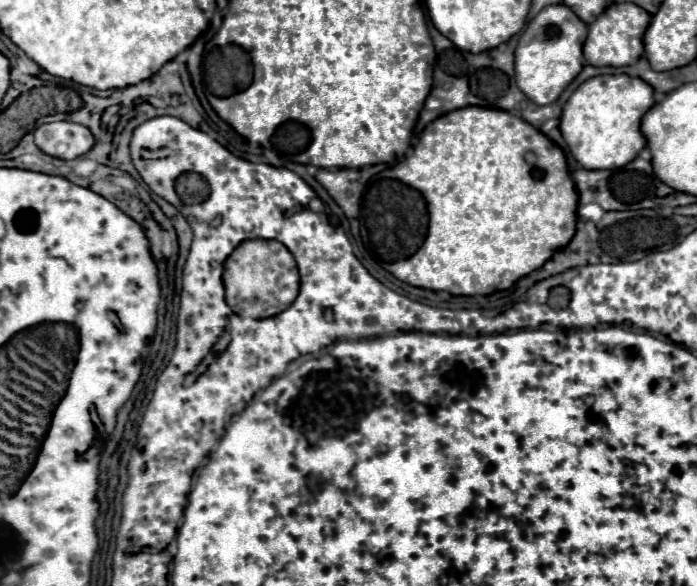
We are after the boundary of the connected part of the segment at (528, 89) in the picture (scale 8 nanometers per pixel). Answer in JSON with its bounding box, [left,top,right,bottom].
[514,3,588,105]

